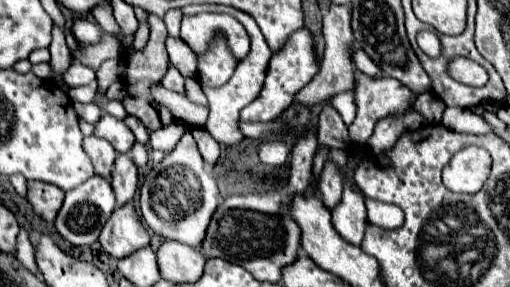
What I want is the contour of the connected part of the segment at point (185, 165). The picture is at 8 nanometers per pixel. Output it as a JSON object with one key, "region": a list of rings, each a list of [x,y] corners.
{"region":[[[186,132],[176,148],[144,176],[140,190],[142,216],[146,224],[162,238],[200,248],[216,206],[218,186],[212,168],[202,160],[192,134]]]}

